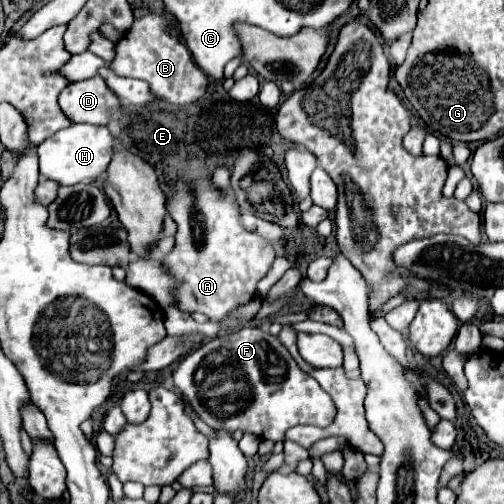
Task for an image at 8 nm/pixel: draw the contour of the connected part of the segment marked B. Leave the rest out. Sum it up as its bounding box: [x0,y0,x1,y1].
[109,15,209,103]

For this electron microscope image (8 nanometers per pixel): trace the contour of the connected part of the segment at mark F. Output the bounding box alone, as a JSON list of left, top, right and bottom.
[173,297,335,443]

